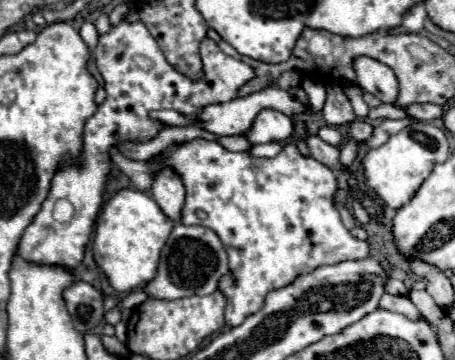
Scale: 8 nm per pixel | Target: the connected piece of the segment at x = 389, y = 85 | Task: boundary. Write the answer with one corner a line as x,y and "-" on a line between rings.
356,58
354,64
356,70
356,84
374,94
378,100
386,102
386,104
396,104
398,100
398,80
396,74
392,72
392,68
388,68
386,64
380,64
378,60
372,58

